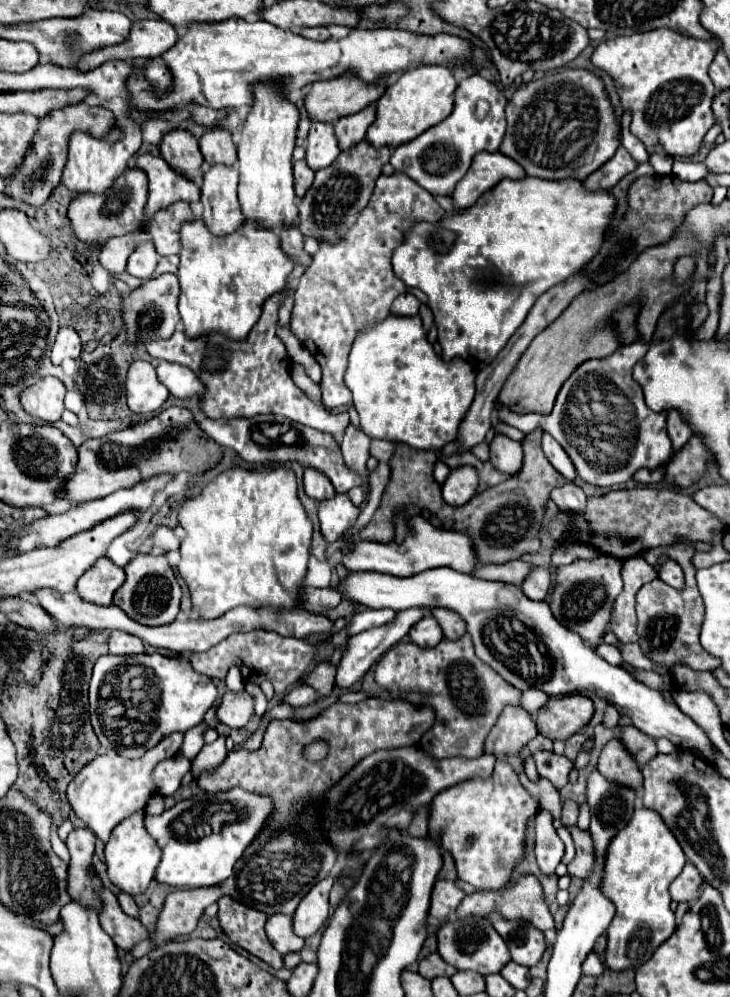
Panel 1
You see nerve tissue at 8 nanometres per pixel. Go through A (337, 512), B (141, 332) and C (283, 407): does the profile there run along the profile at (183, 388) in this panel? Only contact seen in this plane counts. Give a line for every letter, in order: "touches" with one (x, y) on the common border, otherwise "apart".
A: apart
B: apart
C: touches (187, 368)

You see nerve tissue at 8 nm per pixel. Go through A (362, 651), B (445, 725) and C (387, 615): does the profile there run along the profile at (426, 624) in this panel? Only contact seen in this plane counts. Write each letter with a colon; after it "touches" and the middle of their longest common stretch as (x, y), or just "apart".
A: touches (415, 624)
B: touches (422, 646)
C: apart

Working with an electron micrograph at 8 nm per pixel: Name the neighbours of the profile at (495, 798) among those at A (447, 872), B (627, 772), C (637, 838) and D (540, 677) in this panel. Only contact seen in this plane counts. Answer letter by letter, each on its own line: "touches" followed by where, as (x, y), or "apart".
A: touches (453, 860)
B: apart
C: apart
D: apart

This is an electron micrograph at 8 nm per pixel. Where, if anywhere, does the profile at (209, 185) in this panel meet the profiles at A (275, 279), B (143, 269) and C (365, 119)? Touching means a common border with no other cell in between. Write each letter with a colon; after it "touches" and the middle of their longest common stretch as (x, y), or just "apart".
A: touches (220, 235)
B: apart
C: apart

